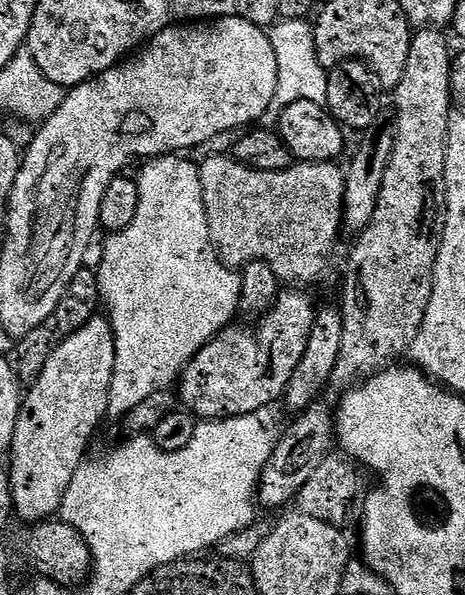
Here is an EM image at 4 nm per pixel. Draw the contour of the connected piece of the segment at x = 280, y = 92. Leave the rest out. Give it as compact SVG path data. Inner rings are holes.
M279 20L269 28L269 37L278 60L278 86L275 89L274 101L259 119L259 124L266 129L275 128L279 124L281 113L297 101L314 101L325 106L328 101L327 86L316 87L316 77L322 68L316 57L315 28L309 20Z

